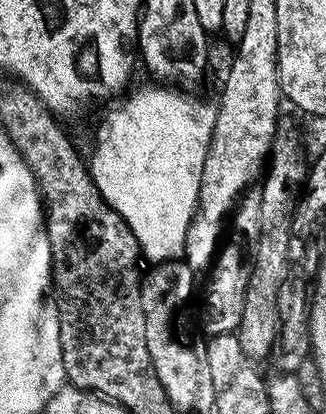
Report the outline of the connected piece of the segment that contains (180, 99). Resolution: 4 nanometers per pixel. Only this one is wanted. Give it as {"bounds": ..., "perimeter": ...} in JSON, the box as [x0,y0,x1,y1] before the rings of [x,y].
{"bounds":[90,86,216,249],"perimeter":[[[152,86],[156,87],[129,90],[101,117],[90,170],[94,185],[130,225],[141,247],[151,248],[152,238],[164,234],[180,249],[200,202],[202,165],[212,140],[216,112],[175,86]]]}

